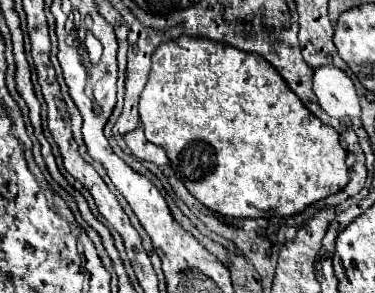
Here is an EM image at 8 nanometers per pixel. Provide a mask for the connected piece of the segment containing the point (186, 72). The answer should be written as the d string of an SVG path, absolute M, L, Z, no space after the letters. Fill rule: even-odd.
M181 36L179 40L171 40L165 42L161 46L157 46L157 50L151 56L151 74L149 74L149 82L141 94L139 100L139 116L141 116L141 124L143 124L143 132L147 136L149 142L165 148L167 158L171 160L171 166L177 174L177 178L185 184L185 188L207 208L211 208L213 212L219 212L223 216L237 216L237 218L259 218L261 214L267 216L291 216L297 212L303 212L309 204L323 200L339 190L343 190L349 182L349 168L345 164L345 156L347 150L341 144L339 134L323 124L317 116L313 116L303 104L301 100L289 90L289 86L285 84L285 80L281 78L281 74L259 54L255 52L243 52L231 44L223 44L223 42L215 42L203 36Z

